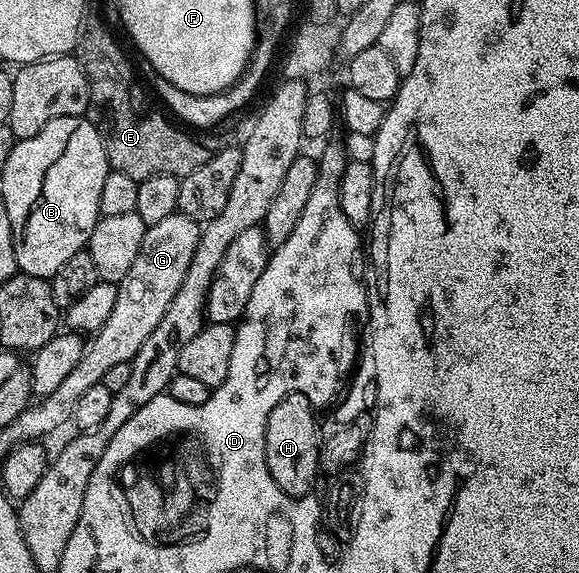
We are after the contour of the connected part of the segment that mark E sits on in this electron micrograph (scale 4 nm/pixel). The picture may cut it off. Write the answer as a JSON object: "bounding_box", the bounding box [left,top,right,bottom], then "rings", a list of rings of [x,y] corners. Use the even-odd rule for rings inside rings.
{"bounding_box":[78,19,209,182],"rings":[[[85,19],[80,29],[78,59],[88,79],[86,116],[100,132],[111,171],[130,174],[137,182],[158,174],[183,178],[208,161],[209,149],[187,136],[192,134],[173,123],[163,111],[151,112],[136,97],[140,88],[132,77],[132,68],[102,21]]]}

